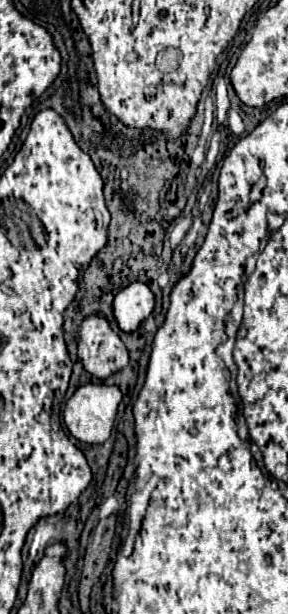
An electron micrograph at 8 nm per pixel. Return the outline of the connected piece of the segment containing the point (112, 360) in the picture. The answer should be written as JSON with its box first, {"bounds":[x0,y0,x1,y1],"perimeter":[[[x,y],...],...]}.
{"bounds":[77,316,129,380],"perimeter":[[[89,316],[81,322],[77,354],[85,370],[101,380],[119,372],[129,362],[125,344],[101,316]]]}

